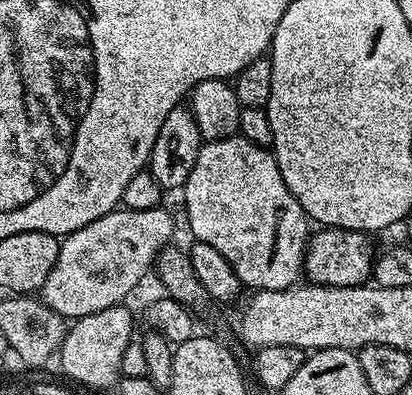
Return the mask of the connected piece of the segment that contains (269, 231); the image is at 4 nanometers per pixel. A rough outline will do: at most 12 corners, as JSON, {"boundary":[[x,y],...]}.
{"boundary":[[201,143],[195,239],[245,289],[301,283],[310,221],[275,156]]}

